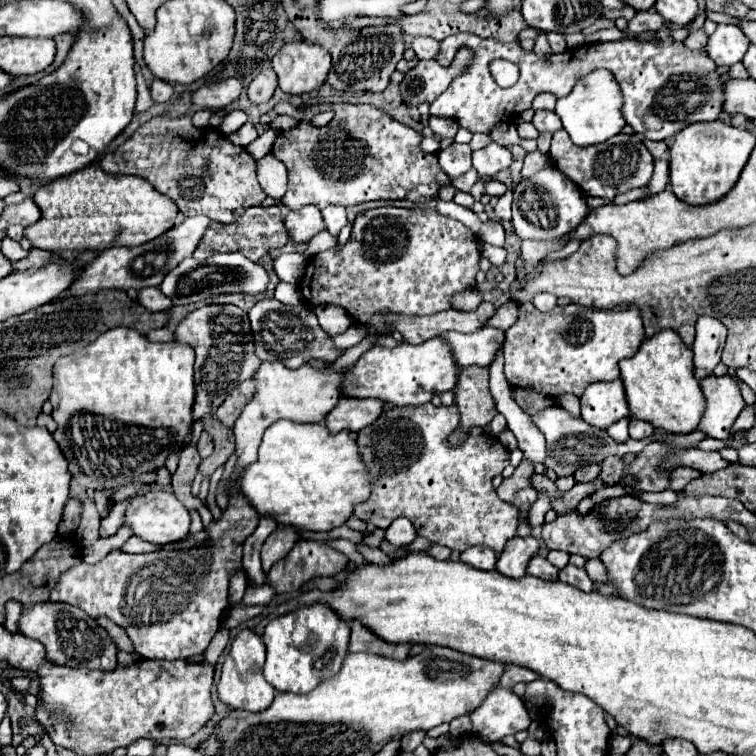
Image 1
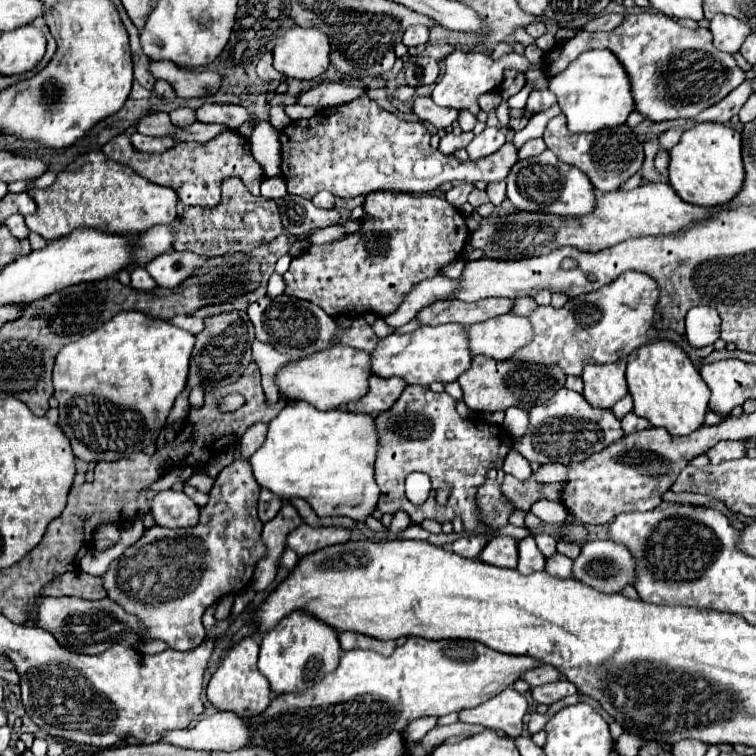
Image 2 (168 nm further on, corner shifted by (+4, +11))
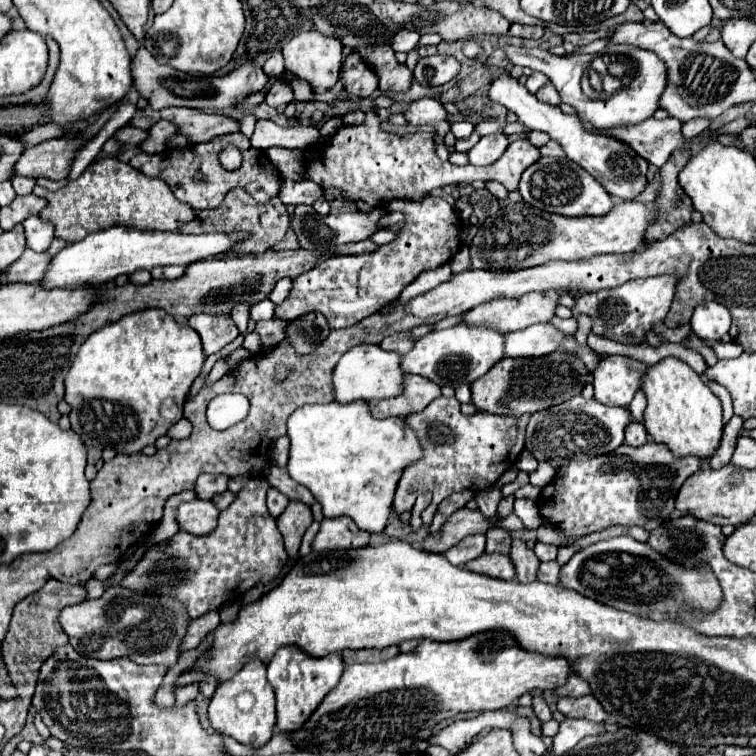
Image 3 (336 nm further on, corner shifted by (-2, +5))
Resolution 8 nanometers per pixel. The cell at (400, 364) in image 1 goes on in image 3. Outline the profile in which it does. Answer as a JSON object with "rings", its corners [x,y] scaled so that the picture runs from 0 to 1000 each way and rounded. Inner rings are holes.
{"rings":[[[601,430],[595,435],[571,438],[563,446],[553,448],[548,462],[537,470],[532,470],[532,491],[534,493],[550,493],[558,496],[577,509],[622,509],[632,499],[638,499],[643,491],[648,491],[659,478],[664,478],[667,470],[667,440],[656,438],[653,433],[643,430]]]}

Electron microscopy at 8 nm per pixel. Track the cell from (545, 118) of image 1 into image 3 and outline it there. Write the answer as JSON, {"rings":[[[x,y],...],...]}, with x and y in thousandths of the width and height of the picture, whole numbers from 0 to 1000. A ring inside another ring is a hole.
{"rings":[[[722,110],[720,115],[714,115],[714,120],[709,123],[709,128],[720,136],[728,136],[728,139],[741,139],[741,126],[738,120],[730,115],[730,110]]]}

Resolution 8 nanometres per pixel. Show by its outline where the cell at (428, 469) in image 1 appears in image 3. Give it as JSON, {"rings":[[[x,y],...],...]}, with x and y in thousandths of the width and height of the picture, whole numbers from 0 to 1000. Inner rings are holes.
{"rings":[[[579,525],[561,544],[540,549],[537,560],[553,573],[561,604],[534,623],[524,647],[521,676],[534,679],[545,673],[550,657],[556,652],[569,649],[574,660],[558,679],[558,689],[566,697],[582,663],[590,660],[595,652],[614,647],[635,649],[653,642],[659,631],[683,612],[688,597],[693,594],[693,570],[698,554],[701,549],[669,552],[669,549],[651,549],[643,544],[630,544],[627,549],[611,549],[608,533],[601,525],[598,528]]]}

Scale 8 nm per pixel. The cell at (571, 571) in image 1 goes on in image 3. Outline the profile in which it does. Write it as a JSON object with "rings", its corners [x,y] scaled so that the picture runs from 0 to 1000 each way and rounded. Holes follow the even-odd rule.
{"rings":[[[735,742],[714,745],[714,750],[712,750],[712,769],[725,771],[725,774],[738,774],[738,761],[741,761],[741,747]]]}

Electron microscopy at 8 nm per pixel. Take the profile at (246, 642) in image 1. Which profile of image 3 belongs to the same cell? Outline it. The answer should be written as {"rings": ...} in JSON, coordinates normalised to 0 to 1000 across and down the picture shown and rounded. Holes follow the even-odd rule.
{"rings":[[[333,872],[315,888],[304,901],[291,903],[283,922],[278,925],[275,951],[283,967],[312,978],[328,988],[349,988],[360,975],[365,956],[365,930],[362,914],[352,898],[352,880],[341,872]]]}

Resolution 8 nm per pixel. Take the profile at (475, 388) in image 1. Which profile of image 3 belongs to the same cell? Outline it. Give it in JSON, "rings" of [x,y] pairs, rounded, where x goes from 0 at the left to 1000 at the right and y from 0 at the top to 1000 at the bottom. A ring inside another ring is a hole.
{"rings":[[[735,464],[722,472],[709,475],[667,475],[656,480],[643,496],[630,501],[624,515],[624,533],[635,544],[651,544],[659,549],[690,549],[690,546],[709,546],[725,541],[730,536],[741,536],[759,522],[767,522],[772,509],[778,507],[780,491],[772,485],[767,472],[757,464]]]}

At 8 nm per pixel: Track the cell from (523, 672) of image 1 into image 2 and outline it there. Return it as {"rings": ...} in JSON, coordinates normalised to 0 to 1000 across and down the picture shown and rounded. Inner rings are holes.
{"rings":[[[712,880],[701,888],[696,888],[690,893],[690,898],[701,906],[701,909],[709,909],[709,906],[720,906],[720,903],[730,903],[730,901],[738,901],[741,898],[741,890],[730,882],[730,880]]]}

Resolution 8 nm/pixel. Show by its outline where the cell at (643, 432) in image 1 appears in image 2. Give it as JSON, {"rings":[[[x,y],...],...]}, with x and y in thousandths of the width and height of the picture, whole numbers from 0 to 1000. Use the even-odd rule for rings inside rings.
{"rings":[[[831,546],[823,554],[823,567],[828,573],[839,573],[839,570],[847,570],[847,567],[854,567],[854,565],[860,565],[860,557],[854,557],[854,554],[849,554],[849,552],[839,549],[839,546]]]}

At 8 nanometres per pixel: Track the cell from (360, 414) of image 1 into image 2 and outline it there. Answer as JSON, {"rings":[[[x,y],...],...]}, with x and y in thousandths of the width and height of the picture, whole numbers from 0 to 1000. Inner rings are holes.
{"rings":[[[492,496],[487,501],[487,520],[481,525],[476,525],[468,536],[474,546],[484,546],[484,549],[497,549],[503,544],[511,544],[521,536],[521,530],[529,525],[532,515],[537,512],[537,507],[526,499],[516,499],[516,501],[505,501]]]}

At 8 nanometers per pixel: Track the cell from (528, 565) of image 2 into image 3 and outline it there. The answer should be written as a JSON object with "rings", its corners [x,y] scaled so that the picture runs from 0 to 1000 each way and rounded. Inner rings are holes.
{"rings":[[[688,713],[677,716],[675,739],[677,739],[680,750],[683,750],[683,763],[685,763],[688,771],[709,769],[709,758],[712,758],[714,742],[709,739],[709,731],[696,724],[693,716],[688,716]]]}

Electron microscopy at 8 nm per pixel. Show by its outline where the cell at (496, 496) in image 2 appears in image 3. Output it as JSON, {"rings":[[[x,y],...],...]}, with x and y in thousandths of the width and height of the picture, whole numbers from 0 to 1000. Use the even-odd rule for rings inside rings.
{"rings":[[[614,671],[614,673],[606,673],[603,679],[598,679],[587,689],[587,694],[579,705],[566,708],[558,716],[558,726],[566,731],[587,731],[590,726],[595,726],[601,718],[606,718],[616,708],[643,705],[646,700],[648,700],[648,692],[632,673]]]}

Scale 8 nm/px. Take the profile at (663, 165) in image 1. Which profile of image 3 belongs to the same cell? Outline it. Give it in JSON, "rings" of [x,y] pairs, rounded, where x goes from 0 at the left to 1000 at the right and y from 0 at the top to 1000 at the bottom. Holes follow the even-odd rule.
{"rings":[[[915,157],[915,160],[910,160],[910,163],[902,163],[902,179],[905,179],[907,184],[915,184],[915,181],[926,179],[929,173],[934,173],[937,165],[939,165],[937,157]]]}

